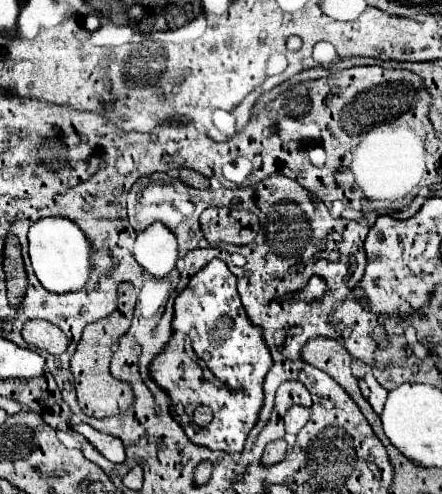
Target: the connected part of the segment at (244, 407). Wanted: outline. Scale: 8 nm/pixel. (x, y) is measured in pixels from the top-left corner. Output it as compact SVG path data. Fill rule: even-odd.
M212 259L204 269L200 269L188 283L188 287L176 297L176 311L172 319L172 337L166 347L154 357L150 363L150 377L156 381L160 389L164 389L170 397L170 413L174 409L174 419L182 425L188 439L196 445L218 449L218 451L242 451L250 429L256 425L258 411L262 407L262 381L264 375L272 367L272 357L268 345L264 343L260 329L248 323L248 315L240 303L240 295L236 291L236 277L230 273L224 261ZM198 405L206 405L212 409L212 421L206 427L198 427L192 419L192 413Z

